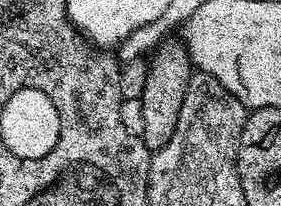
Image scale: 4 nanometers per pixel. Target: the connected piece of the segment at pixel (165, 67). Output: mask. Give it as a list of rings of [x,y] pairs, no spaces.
[[[175,38],[163,43],[151,60],[149,59],[144,88],[139,99],[139,105],[141,105],[139,136],[151,152],[163,148],[178,127],[179,111],[183,106],[192,73],[193,65],[189,58],[189,51],[183,42]]]

